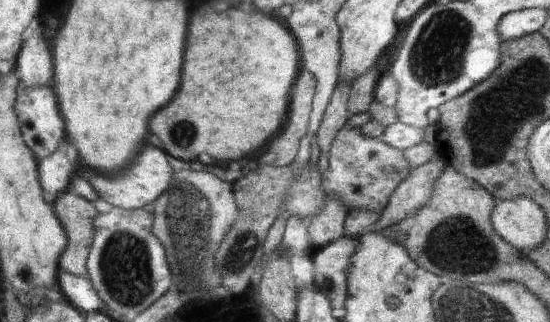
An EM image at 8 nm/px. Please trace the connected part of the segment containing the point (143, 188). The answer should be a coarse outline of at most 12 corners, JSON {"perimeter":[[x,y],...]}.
{"perimeter":[[146,147],[124,173],[90,175],[99,199],[124,210],[173,183],[168,155]]}

